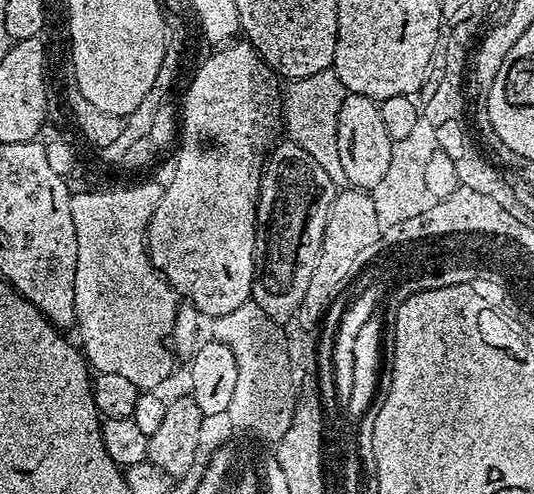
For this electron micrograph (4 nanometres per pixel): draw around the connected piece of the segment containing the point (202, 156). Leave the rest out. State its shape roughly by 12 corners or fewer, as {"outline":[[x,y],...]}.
{"outline":[[219,47],[180,101],[150,263],[203,317],[254,291],[279,77]]}

